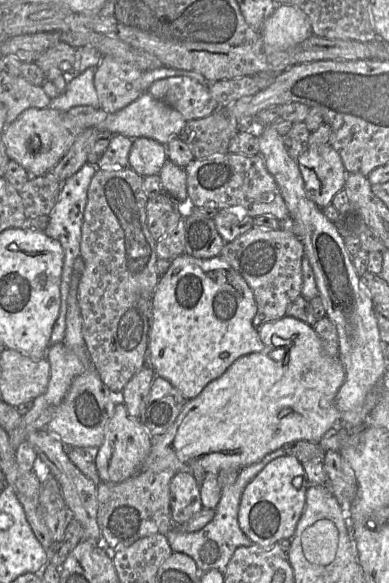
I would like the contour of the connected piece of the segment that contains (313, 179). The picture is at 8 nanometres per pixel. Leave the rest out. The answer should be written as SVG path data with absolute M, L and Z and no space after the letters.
M331 144L307 146L297 158L306 194L318 207L332 204L333 197L345 187L346 169Z

